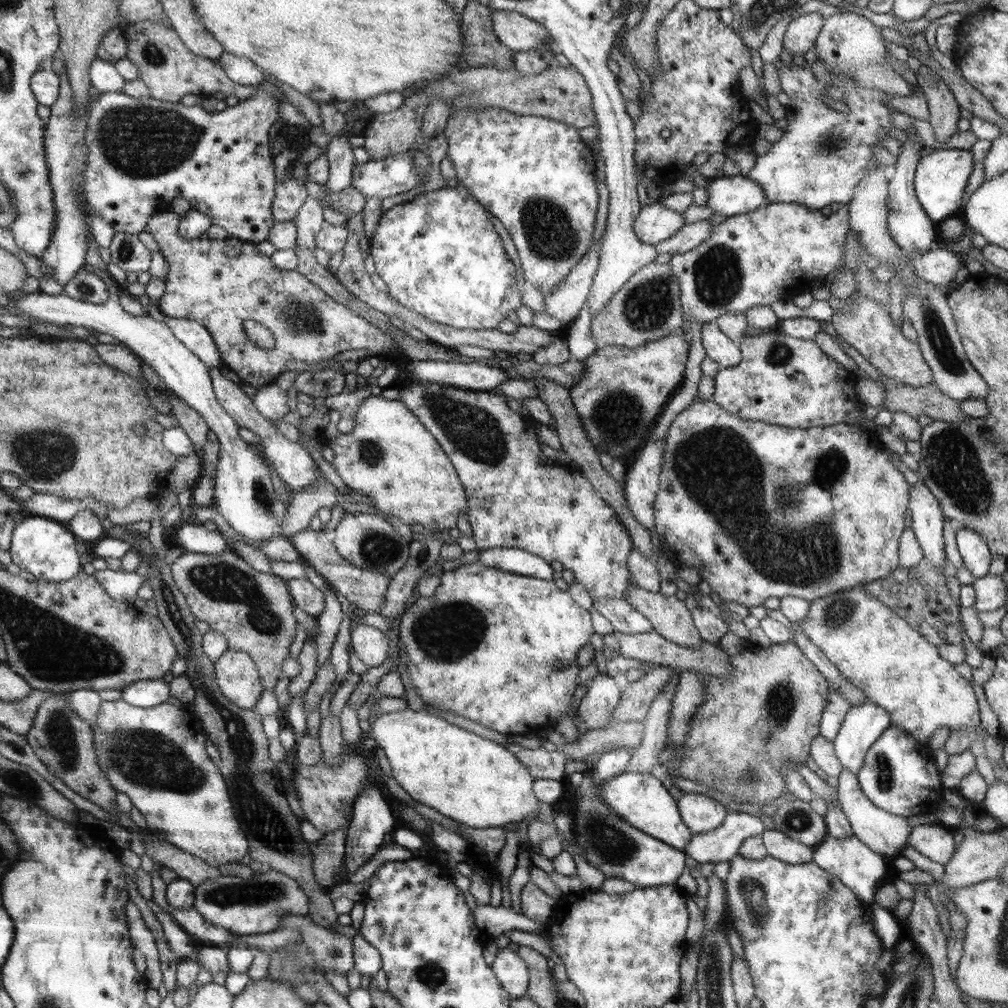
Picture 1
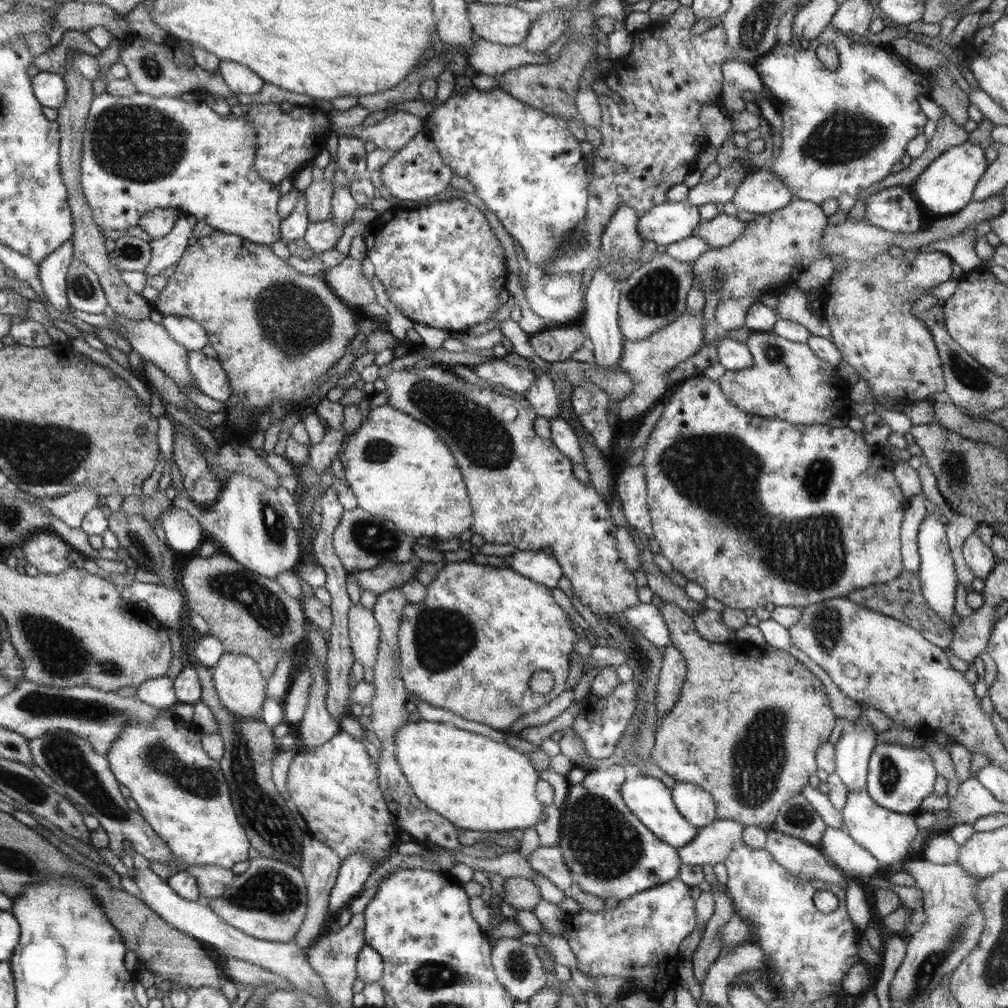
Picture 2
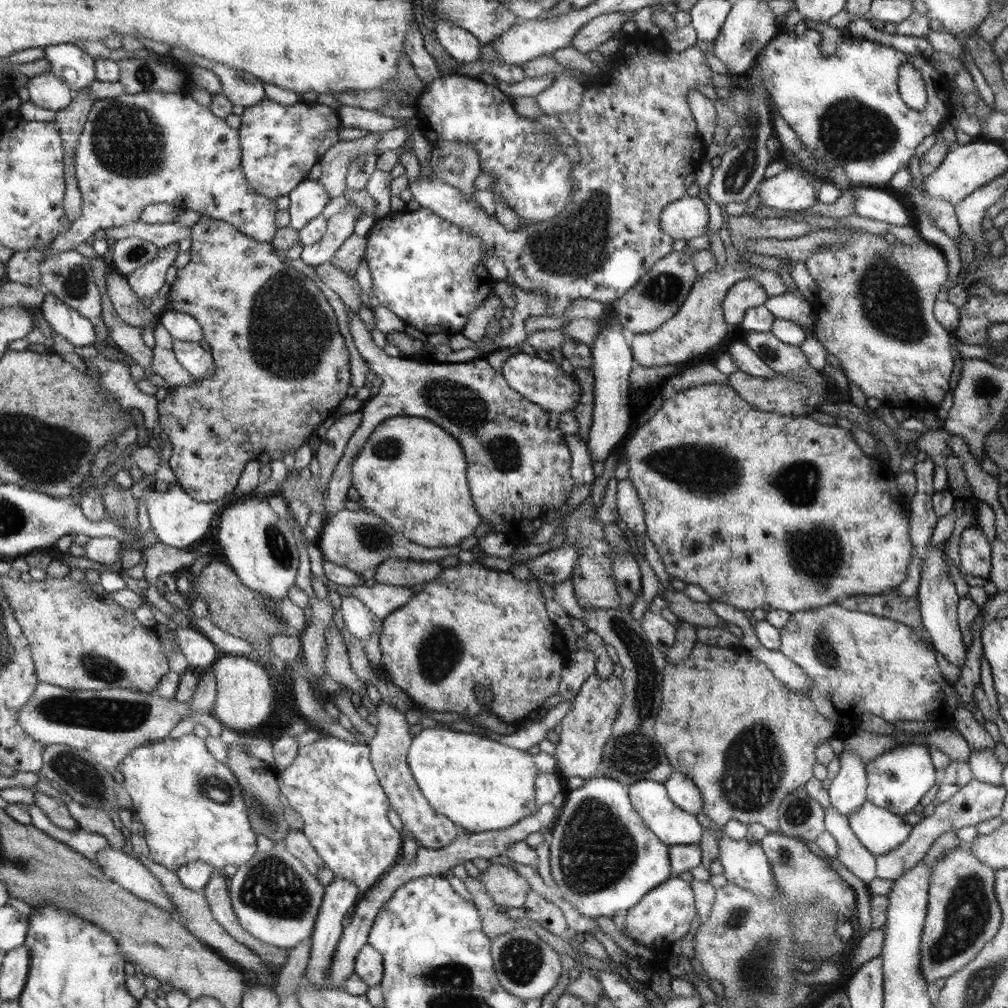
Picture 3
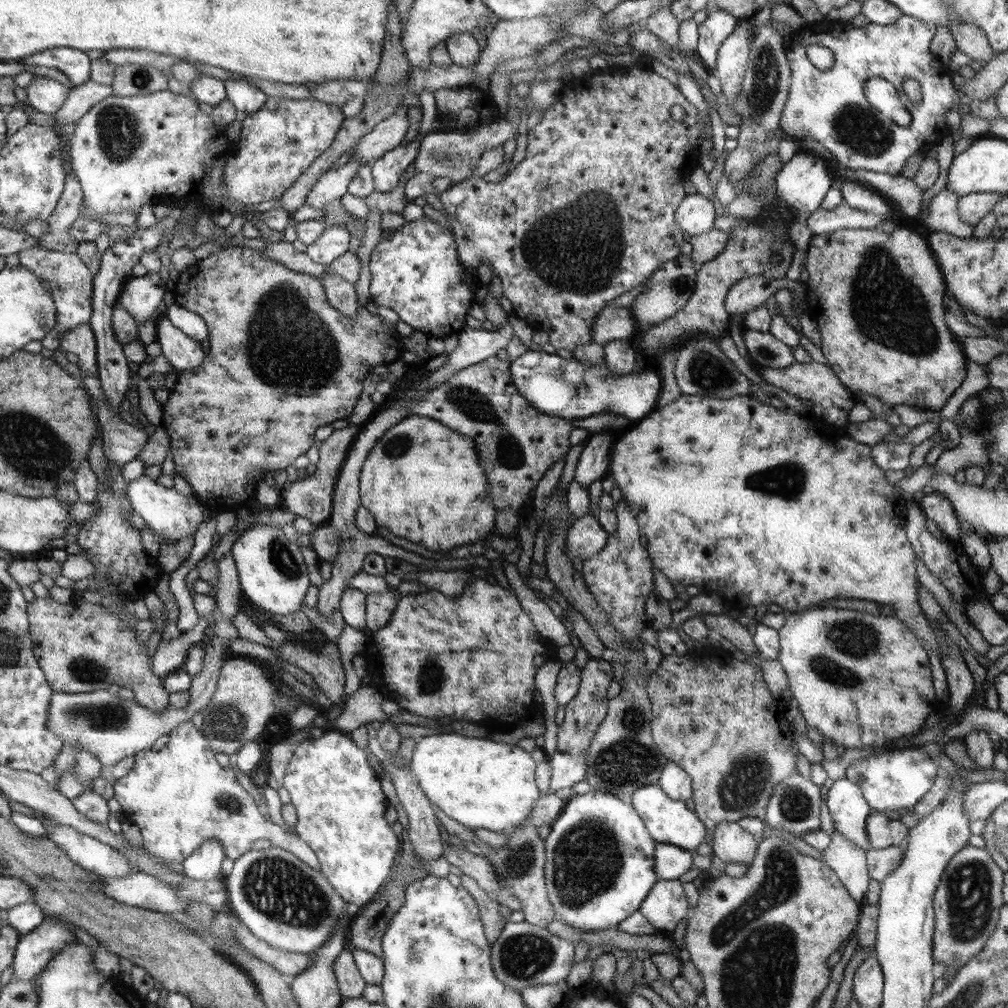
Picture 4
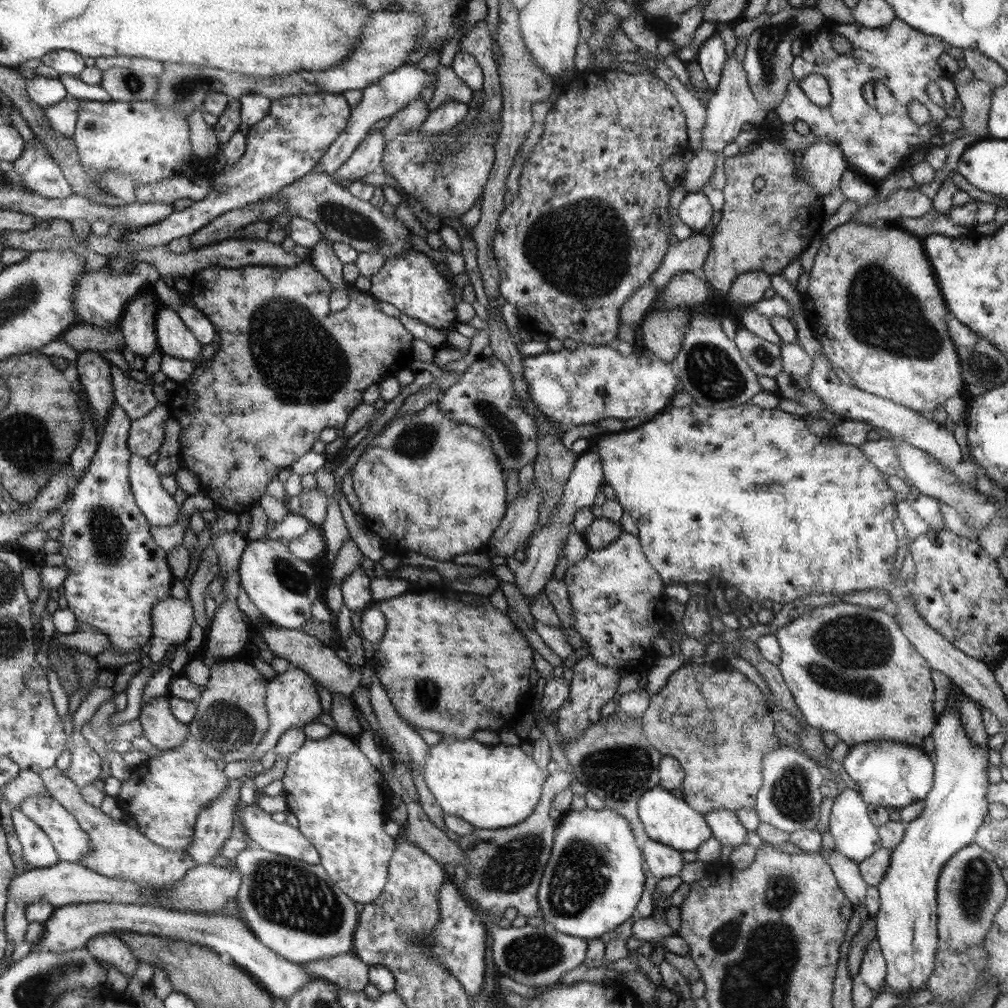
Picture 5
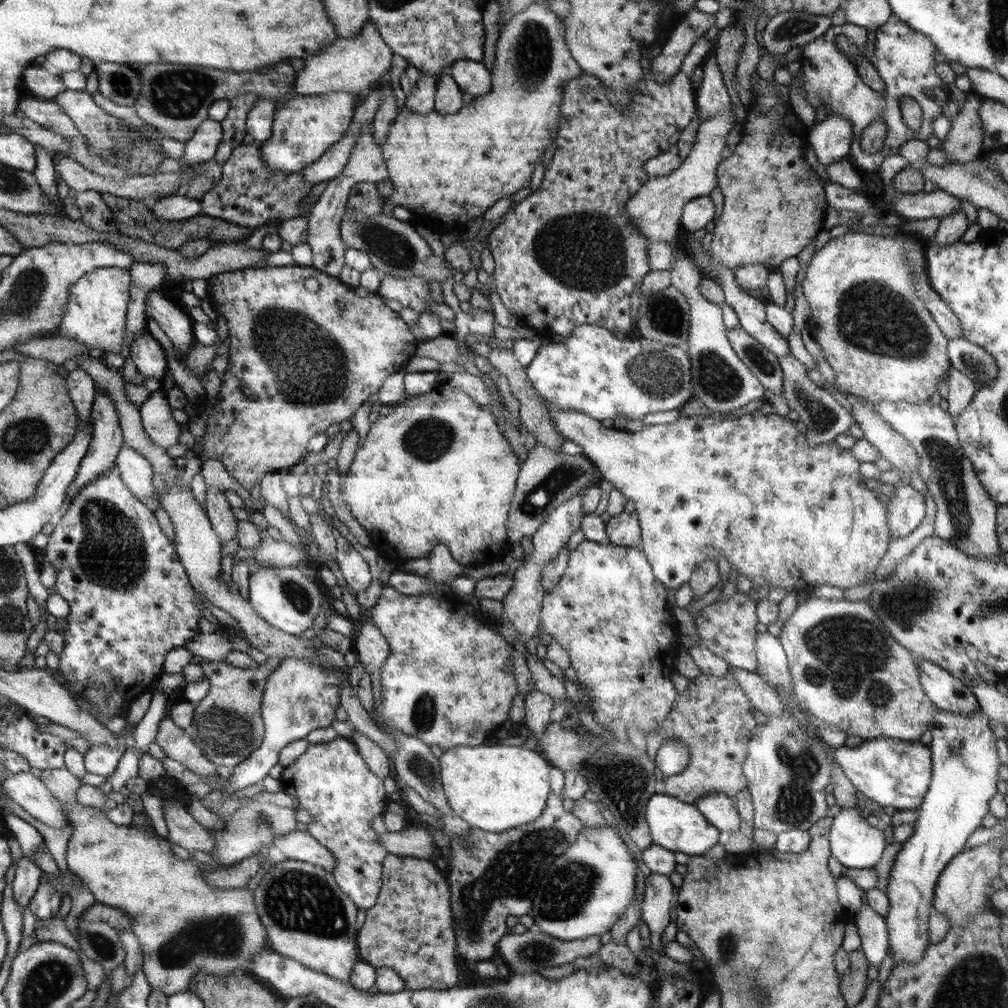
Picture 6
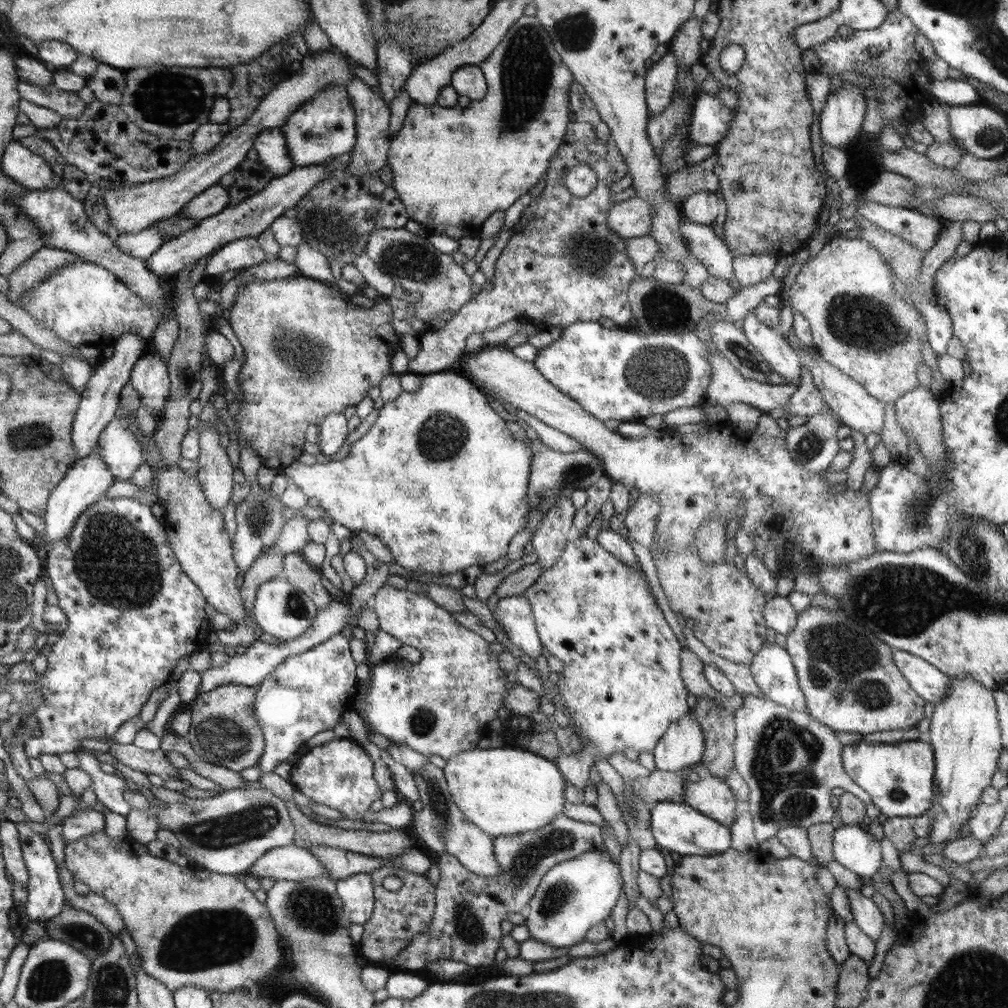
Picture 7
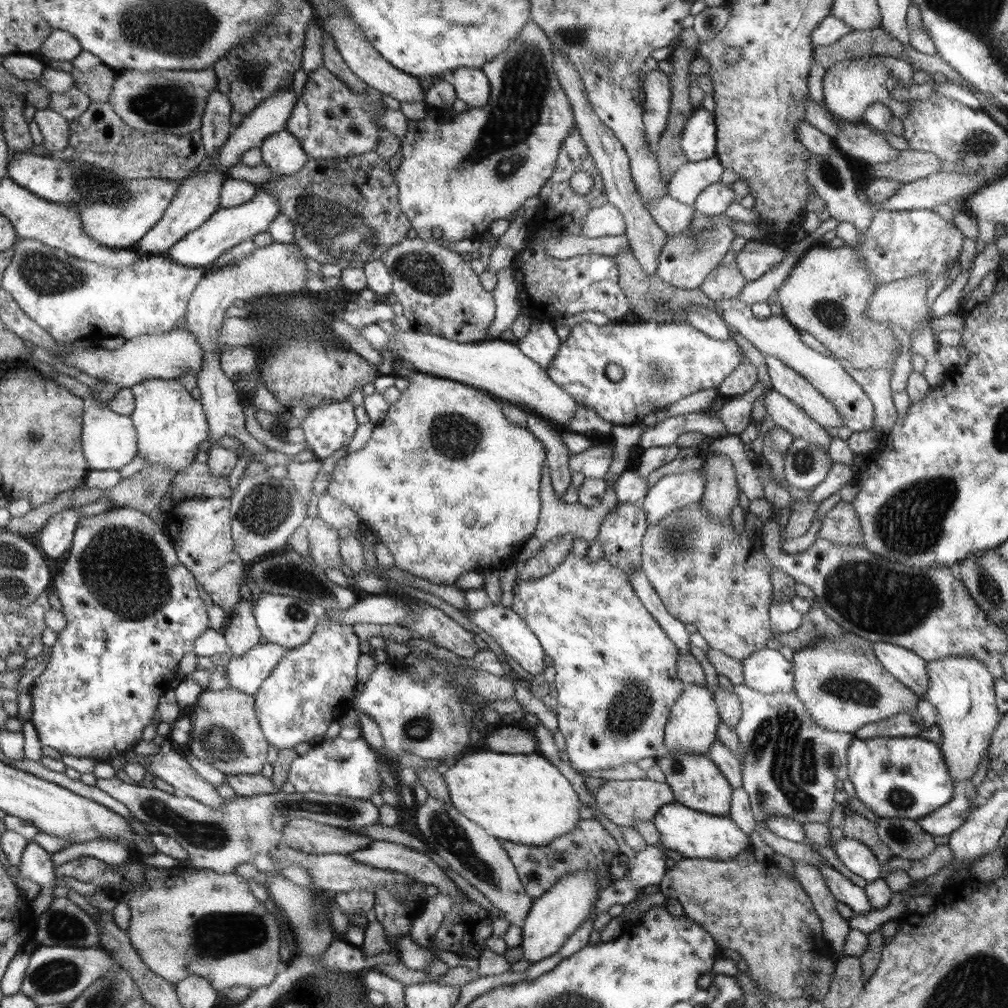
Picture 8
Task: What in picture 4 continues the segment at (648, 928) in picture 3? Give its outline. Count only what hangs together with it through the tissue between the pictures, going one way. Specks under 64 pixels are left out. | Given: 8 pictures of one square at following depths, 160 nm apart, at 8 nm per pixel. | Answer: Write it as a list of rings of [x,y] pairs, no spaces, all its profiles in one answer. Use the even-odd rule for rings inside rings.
[[[680,879],[657,880],[639,910],[659,933],[669,935],[674,932],[678,923],[688,916],[688,910],[690,910],[690,904],[688,904],[682,881]]]

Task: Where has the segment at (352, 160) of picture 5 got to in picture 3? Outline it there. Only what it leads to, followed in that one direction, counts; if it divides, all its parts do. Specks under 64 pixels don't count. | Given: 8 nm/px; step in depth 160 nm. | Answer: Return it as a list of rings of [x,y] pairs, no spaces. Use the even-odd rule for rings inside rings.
[[[309,178],[287,195],[290,198],[287,211],[290,214],[290,226],[298,231],[314,218],[321,216],[324,207],[330,202],[326,189],[318,180]]]

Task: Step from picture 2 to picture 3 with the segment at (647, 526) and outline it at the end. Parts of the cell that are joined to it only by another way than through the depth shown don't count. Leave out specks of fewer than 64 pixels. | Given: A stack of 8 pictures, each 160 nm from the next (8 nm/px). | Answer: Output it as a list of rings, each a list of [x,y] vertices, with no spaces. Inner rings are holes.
[[[620,480],[617,483],[616,502],[617,513],[620,520],[626,524],[626,528],[632,530],[639,539],[645,536],[646,523],[643,504],[630,480]]]

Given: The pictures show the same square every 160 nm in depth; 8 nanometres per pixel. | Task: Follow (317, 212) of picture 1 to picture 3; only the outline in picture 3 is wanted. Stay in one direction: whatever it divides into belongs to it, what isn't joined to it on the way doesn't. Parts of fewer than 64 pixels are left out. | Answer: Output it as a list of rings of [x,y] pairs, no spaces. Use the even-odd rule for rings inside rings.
[[[369,131],[362,138],[357,138],[352,142],[339,140],[322,156],[319,162],[322,166],[322,174],[317,180],[326,189],[330,201],[344,194],[347,166],[351,163],[351,160],[366,151],[376,152],[376,143],[381,139],[382,134],[383,132]]]

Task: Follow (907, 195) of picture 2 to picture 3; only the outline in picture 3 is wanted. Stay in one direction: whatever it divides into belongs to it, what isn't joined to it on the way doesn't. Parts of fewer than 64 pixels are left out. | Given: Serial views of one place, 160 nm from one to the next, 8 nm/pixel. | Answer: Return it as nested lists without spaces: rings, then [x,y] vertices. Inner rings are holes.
[[[875,186],[856,187],[854,211],[858,216],[873,221],[885,222],[894,226],[910,225],[909,212],[906,206],[890,192]]]

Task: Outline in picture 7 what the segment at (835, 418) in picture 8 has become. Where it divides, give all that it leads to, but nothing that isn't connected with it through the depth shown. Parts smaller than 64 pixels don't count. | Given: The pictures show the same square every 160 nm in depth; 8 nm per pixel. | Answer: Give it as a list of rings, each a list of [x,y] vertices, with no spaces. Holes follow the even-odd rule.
[[[750,309],[744,320],[739,322],[747,339],[760,351],[771,364],[773,372],[787,378],[788,383],[798,385],[802,364],[799,354],[771,326],[764,324],[754,309]]]

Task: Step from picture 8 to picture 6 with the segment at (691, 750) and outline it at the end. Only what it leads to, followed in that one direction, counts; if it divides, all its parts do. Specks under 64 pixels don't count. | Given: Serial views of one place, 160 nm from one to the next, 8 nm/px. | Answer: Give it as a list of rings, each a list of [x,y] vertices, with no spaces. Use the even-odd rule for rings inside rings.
[[[669,738],[667,742],[663,742],[656,752],[651,755],[660,768],[663,776],[676,776],[680,774],[689,763],[688,747],[680,740]]]

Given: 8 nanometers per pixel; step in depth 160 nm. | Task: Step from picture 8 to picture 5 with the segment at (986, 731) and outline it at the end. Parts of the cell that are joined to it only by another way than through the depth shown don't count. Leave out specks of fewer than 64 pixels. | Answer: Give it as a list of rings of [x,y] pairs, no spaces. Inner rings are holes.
[[[948,700],[944,710],[937,714],[937,723],[931,736],[934,740],[934,778],[932,790],[925,798],[925,807],[918,818],[906,823],[902,840],[891,849],[890,864],[882,882],[877,886],[880,898],[880,910],[876,914],[876,937],[886,960],[887,990],[894,996],[907,996],[911,992],[924,989],[928,979],[934,973],[937,949],[941,943],[937,936],[937,880],[942,867],[966,845],[975,839],[978,828],[984,824],[984,817],[989,814],[989,802],[986,791],[991,785],[988,773],[988,749],[982,748],[969,738],[960,720],[958,704]]]

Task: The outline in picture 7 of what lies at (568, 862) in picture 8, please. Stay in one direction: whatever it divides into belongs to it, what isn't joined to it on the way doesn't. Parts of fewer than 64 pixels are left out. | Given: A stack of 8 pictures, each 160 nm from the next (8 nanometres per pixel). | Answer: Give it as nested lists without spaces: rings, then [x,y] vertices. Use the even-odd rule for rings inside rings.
[[[558,813],[540,829],[502,835],[494,838],[497,862],[501,863],[499,877],[479,877],[468,870],[453,854],[438,854],[440,880],[434,892],[435,908],[432,923],[424,935],[416,935],[390,968],[404,972],[422,973],[434,960],[456,960],[471,968],[493,965],[502,940],[502,921],[510,913],[521,913],[534,897],[542,877],[559,862],[579,854],[606,849],[600,826],[574,820]]]

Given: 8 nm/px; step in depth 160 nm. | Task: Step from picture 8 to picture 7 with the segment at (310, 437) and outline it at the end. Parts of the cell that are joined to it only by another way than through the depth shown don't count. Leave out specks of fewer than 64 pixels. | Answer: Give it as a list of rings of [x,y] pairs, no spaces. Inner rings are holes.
[[[330,413],[318,425],[320,430],[318,446],[322,454],[332,457],[345,443],[348,436],[348,420],[344,413]]]

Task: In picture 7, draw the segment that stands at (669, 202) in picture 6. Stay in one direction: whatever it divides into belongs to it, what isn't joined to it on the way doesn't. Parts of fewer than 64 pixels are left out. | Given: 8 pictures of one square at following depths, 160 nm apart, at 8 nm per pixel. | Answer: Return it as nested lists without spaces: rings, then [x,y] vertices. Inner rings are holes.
[[[688,164],[666,177],[667,197],[677,206],[680,206],[696,191],[719,192],[720,181],[718,176],[713,171],[700,169],[696,165]],[[634,196],[610,207],[606,225],[624,238],[648,236],[652,230],[653,206],[642,197]]]

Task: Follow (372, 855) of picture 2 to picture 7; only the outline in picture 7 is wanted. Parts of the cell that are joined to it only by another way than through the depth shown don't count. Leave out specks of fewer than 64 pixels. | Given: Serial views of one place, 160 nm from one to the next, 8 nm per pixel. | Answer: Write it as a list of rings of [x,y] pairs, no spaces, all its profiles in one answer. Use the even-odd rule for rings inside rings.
[[[333,738],[320,746],[315,746],[293,763],[291,782],[298,791],[317,804],[326,804],[342,812],[348,820],[359,820],[370,810],[370,804],[380,800],[382,792],[372,776],[372,760],[364,748],[354,744],[354,740]],[[371,873],[352,874],[344,880],[336,881],[342,910],[352,919],[352,924],[364,925],[372,916],[375,906],[374,885]]]

